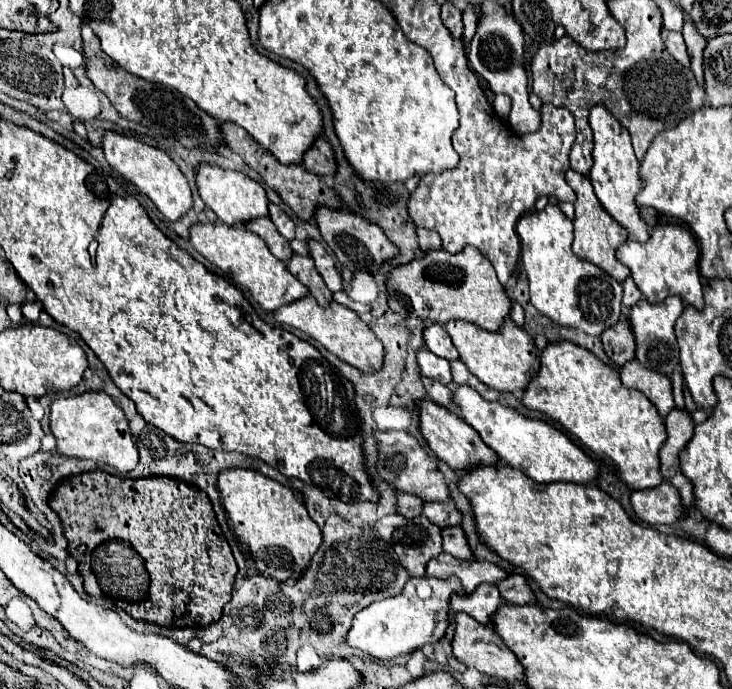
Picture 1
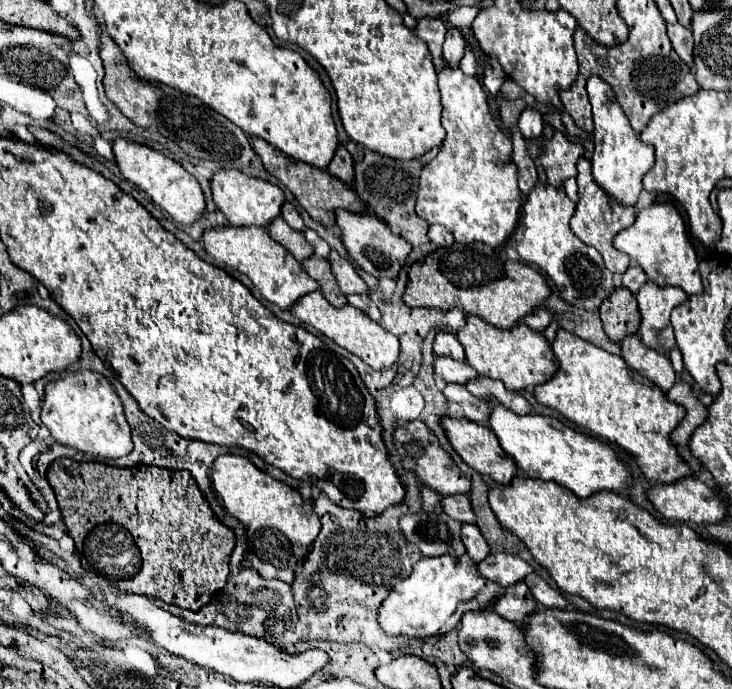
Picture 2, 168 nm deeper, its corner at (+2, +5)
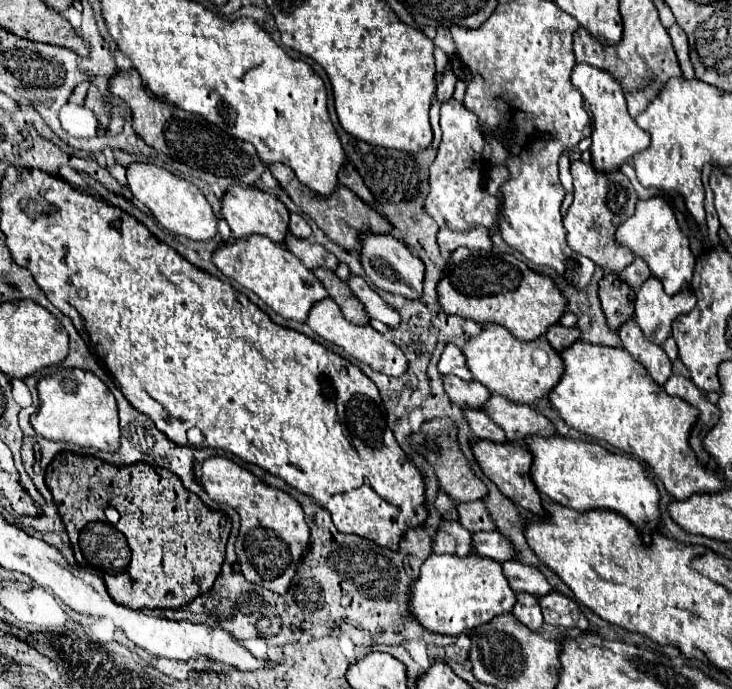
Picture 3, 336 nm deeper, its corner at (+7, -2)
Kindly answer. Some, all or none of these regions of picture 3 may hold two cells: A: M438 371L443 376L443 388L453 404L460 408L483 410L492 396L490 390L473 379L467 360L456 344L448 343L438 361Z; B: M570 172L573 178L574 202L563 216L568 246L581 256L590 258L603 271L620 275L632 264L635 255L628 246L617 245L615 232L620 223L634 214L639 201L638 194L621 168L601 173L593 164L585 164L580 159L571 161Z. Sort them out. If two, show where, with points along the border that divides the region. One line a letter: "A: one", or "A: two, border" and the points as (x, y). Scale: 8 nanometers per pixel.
A: two, border (443, 377), (446, 374), (452, 374), (468, 381), (472, 380)
B: one

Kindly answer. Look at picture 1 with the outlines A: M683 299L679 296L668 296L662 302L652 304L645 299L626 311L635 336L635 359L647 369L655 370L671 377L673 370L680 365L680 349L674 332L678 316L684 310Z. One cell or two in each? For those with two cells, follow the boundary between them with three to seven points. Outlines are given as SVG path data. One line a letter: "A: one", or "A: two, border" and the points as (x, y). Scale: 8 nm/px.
A: one

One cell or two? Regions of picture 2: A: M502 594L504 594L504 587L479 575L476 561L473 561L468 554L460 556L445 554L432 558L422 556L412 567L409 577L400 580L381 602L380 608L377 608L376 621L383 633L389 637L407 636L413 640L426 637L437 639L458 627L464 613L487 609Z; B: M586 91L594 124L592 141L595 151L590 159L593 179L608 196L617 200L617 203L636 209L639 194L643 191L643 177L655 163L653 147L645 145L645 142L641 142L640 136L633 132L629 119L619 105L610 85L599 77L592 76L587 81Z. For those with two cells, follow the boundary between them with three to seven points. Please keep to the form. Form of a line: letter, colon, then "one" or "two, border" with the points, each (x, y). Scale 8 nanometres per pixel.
A: one
B: one

